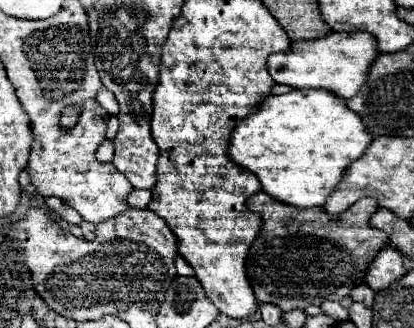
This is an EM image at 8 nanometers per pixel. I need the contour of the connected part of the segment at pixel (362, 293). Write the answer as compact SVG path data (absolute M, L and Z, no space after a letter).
M359 285L359 287L355 287L355 291L351 291L351 295L349 295L353 301L359 301L359 303L363 303L365 307L371 307L373 305L373 291L367 287L367 285Z

